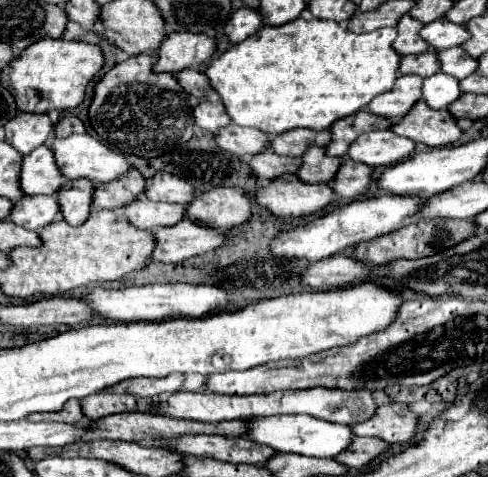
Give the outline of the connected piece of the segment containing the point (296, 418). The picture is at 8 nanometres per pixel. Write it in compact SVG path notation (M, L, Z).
M273 415L271 419L247 419L251 431L247 433L249 439L269 445L279 453L297 453L307 457L327 457L333 459L339 453L347 451L355 439L351 427L343 427L339 423L327 423L323 419L315 419L311 415Z

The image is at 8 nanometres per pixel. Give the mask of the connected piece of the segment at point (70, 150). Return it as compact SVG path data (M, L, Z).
M73 133L69 137L49 137L45 141L45 145L53 151L55 163L57 163L57 167L59 167L59 171L61 171L61 175L65 179L87 177L93 183L107 183L107 181L111 181L111 179L127 173L127 169L129 169L129 163L127 163L127 159L123 155L119 155L113 149L105 147L103 143L99 143L99 139L95 139L91 135Z

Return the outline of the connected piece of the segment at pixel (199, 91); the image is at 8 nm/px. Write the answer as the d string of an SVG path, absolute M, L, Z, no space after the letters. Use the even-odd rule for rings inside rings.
M183 69L175 75L175 79L179 81L179 85L187 91L187 95L191 97L197 97L197 99L203 99L207 95L211 95L211 85L209 85L209 79L203 71L197 71L197 69Z

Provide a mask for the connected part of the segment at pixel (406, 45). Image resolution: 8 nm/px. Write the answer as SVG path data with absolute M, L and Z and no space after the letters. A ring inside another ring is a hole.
M403 15L397 23L397 39L393 43L393 49L403 57L403 55L413 55L413 53L423 53L427 51L427 43L419 37L423 23L411 19L409 15Z

